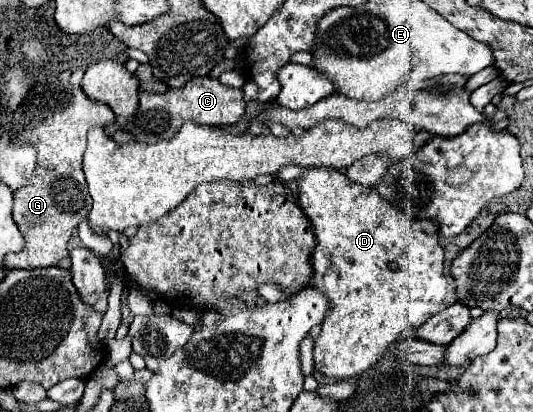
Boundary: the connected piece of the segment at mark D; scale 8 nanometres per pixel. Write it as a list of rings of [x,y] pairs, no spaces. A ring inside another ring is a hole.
[[[312,167],[308,172],[304,172],[300,178],[296,179],[299,187],[298,202],[302,206],[302,210],[306,212],[314,234],[316,234],[316,248],[312,254],[312,268],[314,274],[310,278],[310,286],[318,288],[320,292],[324,292],[330,298],[330,312],[326,314],[326,320],[322,324],[322,332],[320,336],[314,340],[314,364],[316,368],[330,376],[330,378],[352,378],[356,374],[362,374],[364,370],[368,370],[372,364],[376,364],[384,350],[394,344],[410,326],[420,326],[422,322],[426,322],[426,318],[432,318],[438,310],[444,310],[446,306],[450,306],[450,282],[448,278],[442,274],[442,264],[444,264],[444,248],[440,246],[440,238],[438,238],[438,224],[432,220],[420,220],[420,218],[412,218],[410,214],[406,214],[402,208],[390,204],[388,200],[384,200],[374,188],[370,186],[362,186],[352,182],[344,172],[340,172],[336,168],[331,167]]]

